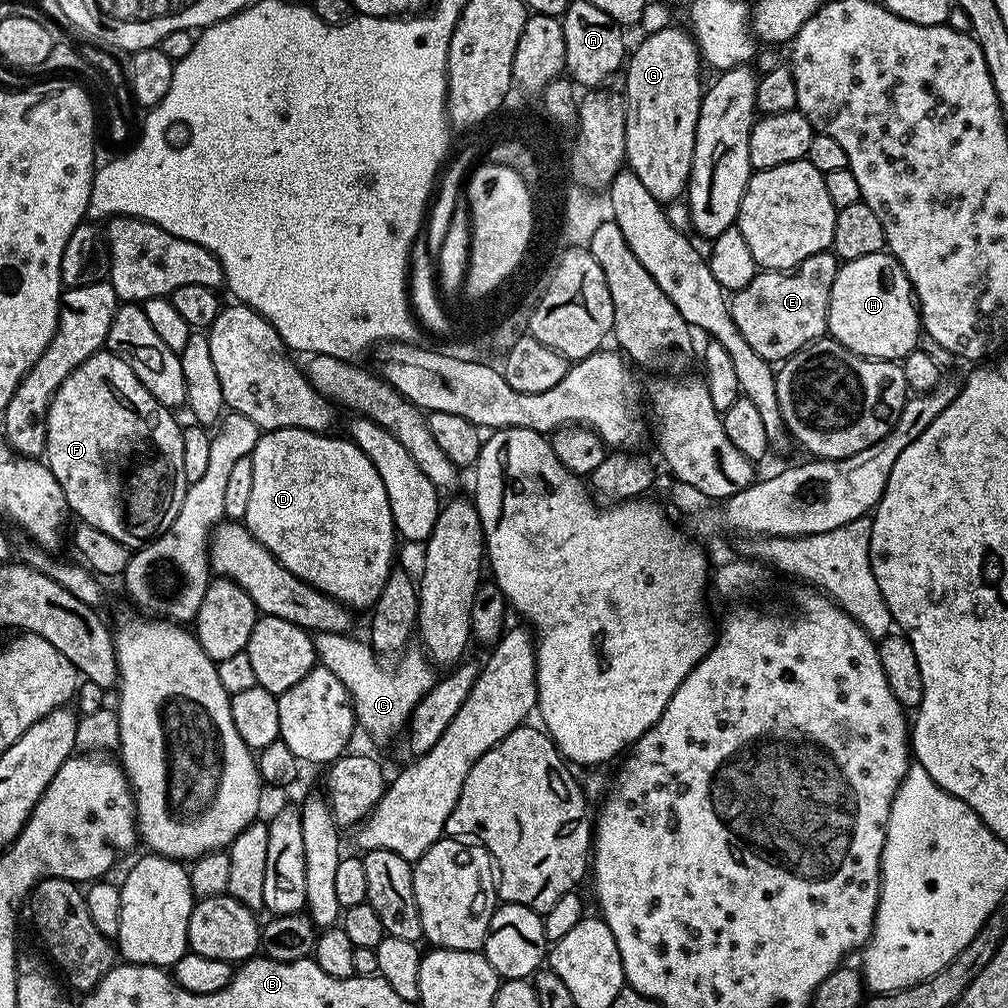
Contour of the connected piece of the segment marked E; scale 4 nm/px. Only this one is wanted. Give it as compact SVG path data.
M829 250L806 258L796 268L757 271L750 286L731 293L734 326L762 358L769 362L789 360L795 352L827 333L830 290L840 265L836 253Z

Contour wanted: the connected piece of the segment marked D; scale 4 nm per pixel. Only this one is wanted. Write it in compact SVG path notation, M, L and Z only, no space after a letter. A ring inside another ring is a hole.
M283 428L273 432L264 432L254 446L251 457L254 466L254 487L250 494L250 506L246 506L246 514L242 521L244 527L252 533L252 537L259 544L266 546L266 550L279 564L286 566L286 570L290 570L290 574L302 578L310 586L314 586L319 592L324 592L330 598L347 604L349 609L371 609L378 594L382 594L382 586L386 586L386 578L393 570L392 551L395 550L396 544L398 545L398 533L390 514L386 486L382 486L382 478L378 478L378 470L374 470L374 462L370 462L370 458L366 458L366 454L362 454L360 447L352 443L351 439L339 440L336 434L311 432L301 428Z

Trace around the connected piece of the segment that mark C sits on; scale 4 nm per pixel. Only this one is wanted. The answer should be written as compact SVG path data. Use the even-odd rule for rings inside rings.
M317 632L312 636L312 641L316 647L316 655L319 663L326 670L330 670L330 674L334 674L338 678L338 682L342 682L342 686L346 686L346 690L352 699L352 709L356 711L356 722L361 729L364 728L376 740L384 740L387 736L392 736L396 731L403 729L408 723L408 717L412 715L416 704L419 703L428 691L431 690L434 683L433 665L430 663L427 655L423 651L408 650L403 653L400 668L396 668L393 672L387 672L378 659L377 653L373 652L371 643L360 640L351 640L351 635L345 634L335 636L334 634L326 634L325 632Z

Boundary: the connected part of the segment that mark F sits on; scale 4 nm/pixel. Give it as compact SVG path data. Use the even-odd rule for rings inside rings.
M107 350L95 352L90 358L86 358L86 362L82 362L82 366L74 369L70 378L66 378L66 382L62 382L62 386L58 386L46 414L46 438L48 441L44 447L44 456L54 478L58 478L58 486L62 486L62 494L66 498L69 509L75 515L77 512L83 523L102 530L102 534L110 534L110 538L114 538L118 542L129 546L140 546L149 540L156 539L160 533L169 528L174 522L174 518L178 518L178 510L182 506L182 498L189 483L184 479L182 470L182 424L179 424L172 416L175 416L173 409L158 402L154 398L154 394L150 394L150 390L146 390L146 386L142 386L142 382L138 382L138 374L134 374L134 370L130 370L130 366L126 366L126 362L122 362L122 358L118 358L113 352Z

